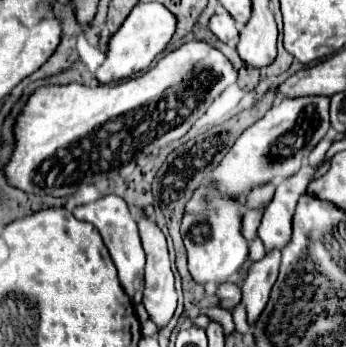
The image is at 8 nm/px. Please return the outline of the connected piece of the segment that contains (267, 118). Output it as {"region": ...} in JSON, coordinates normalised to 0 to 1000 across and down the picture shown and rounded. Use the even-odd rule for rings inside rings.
{"region":[[[861,280],[861,285],[815,285],[809,297],[798,297],[757,343],[723,360],[682,401],[682,412],[647,447],[636,476],[613,487],[607,499],[613,533],[624,533],[624,545],[636,545],[636,556],[647,556],[653,568],[694,573],[711,568],[723,545],[746,533],[769,533],[786,516],[827,516],[855,504],[873,481],[873,458],[884,458],[890,441],[919,418],[919,406],[936,401],[936,389],[948,389],[954,378],[948,303],[954,303],[948,280]],[[827,383],[850,383],[855,395],[838,395],[844,418],[832,447],[798,458],[780,441],[780,429]]]}

